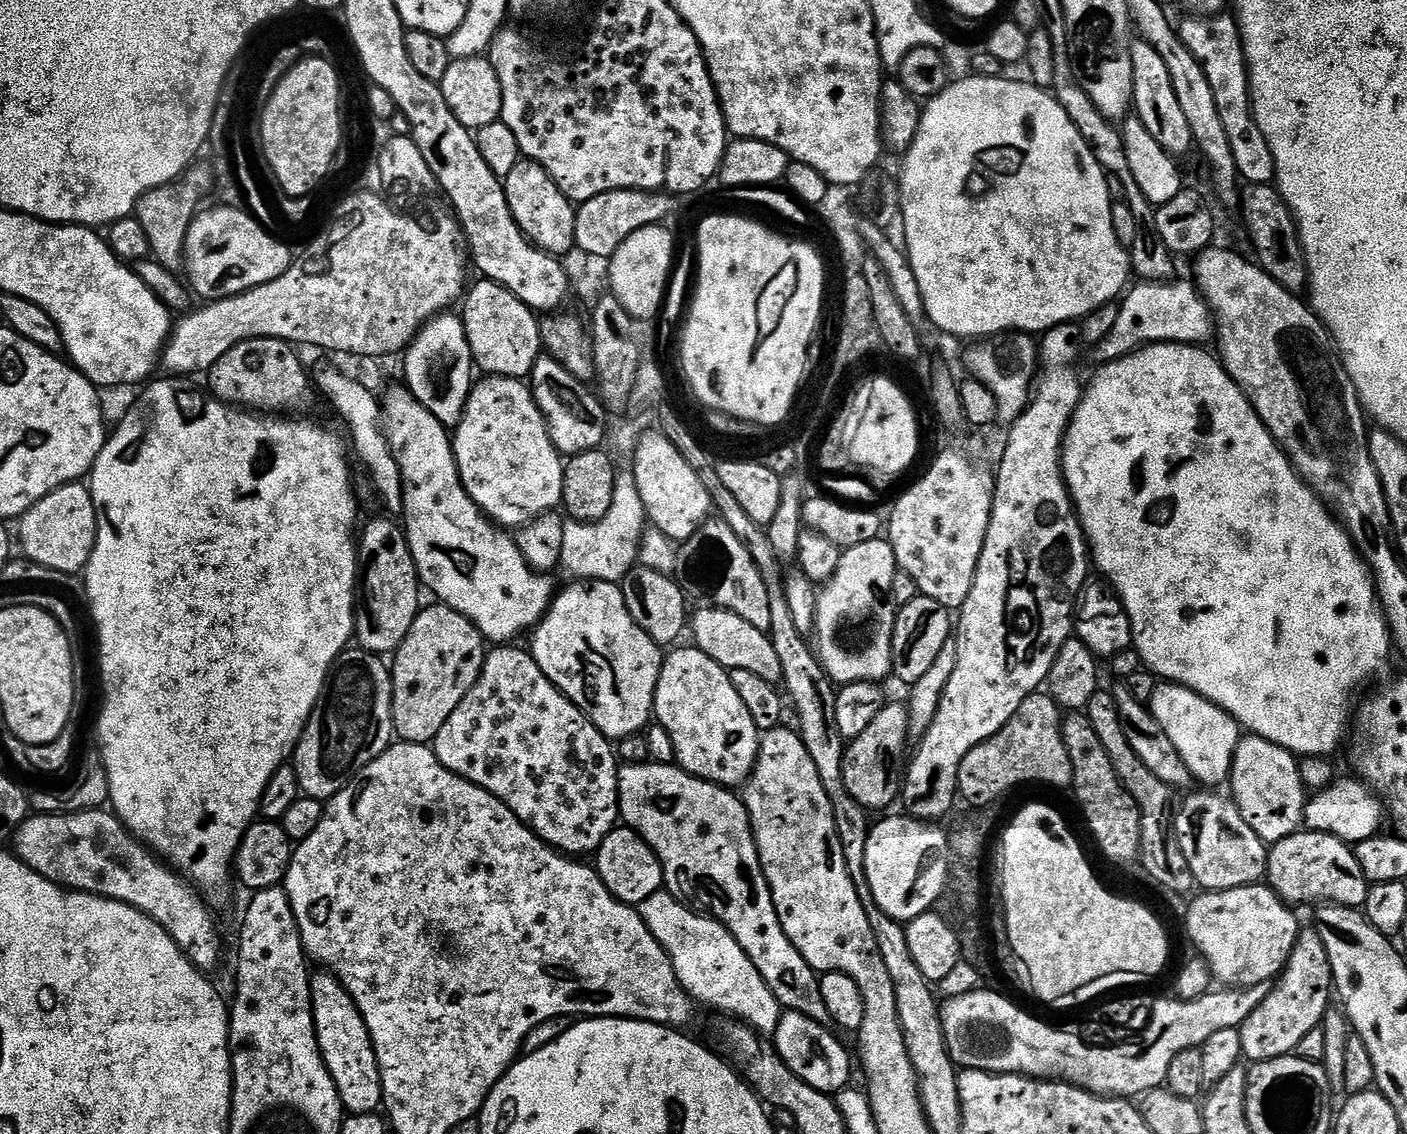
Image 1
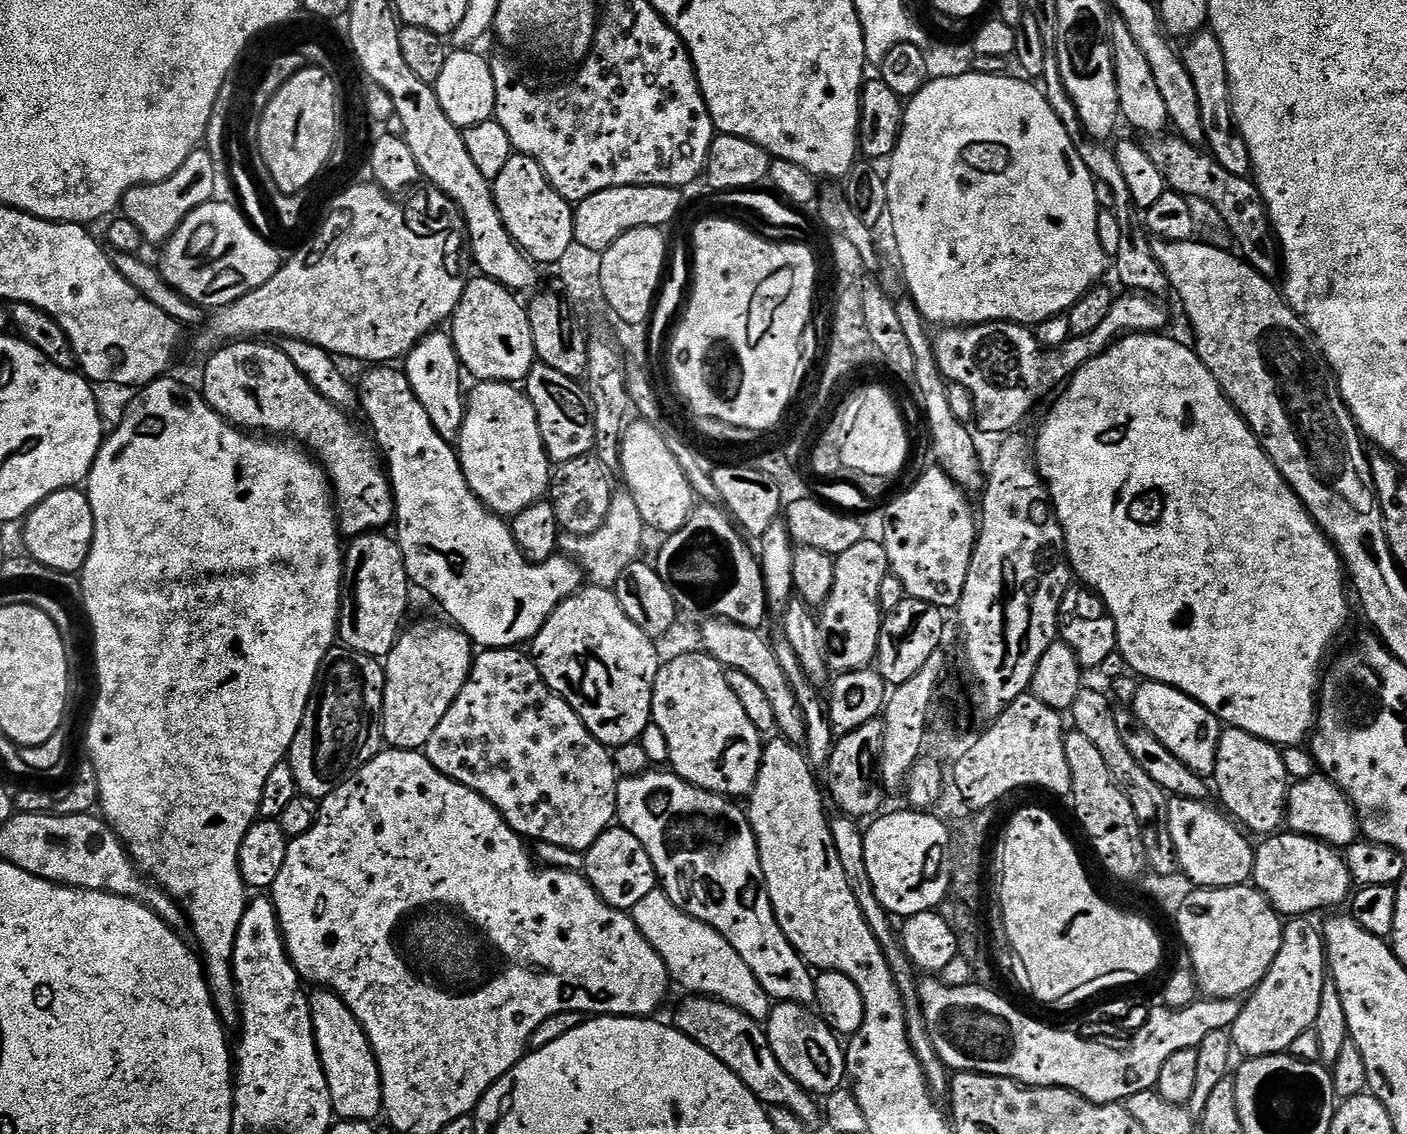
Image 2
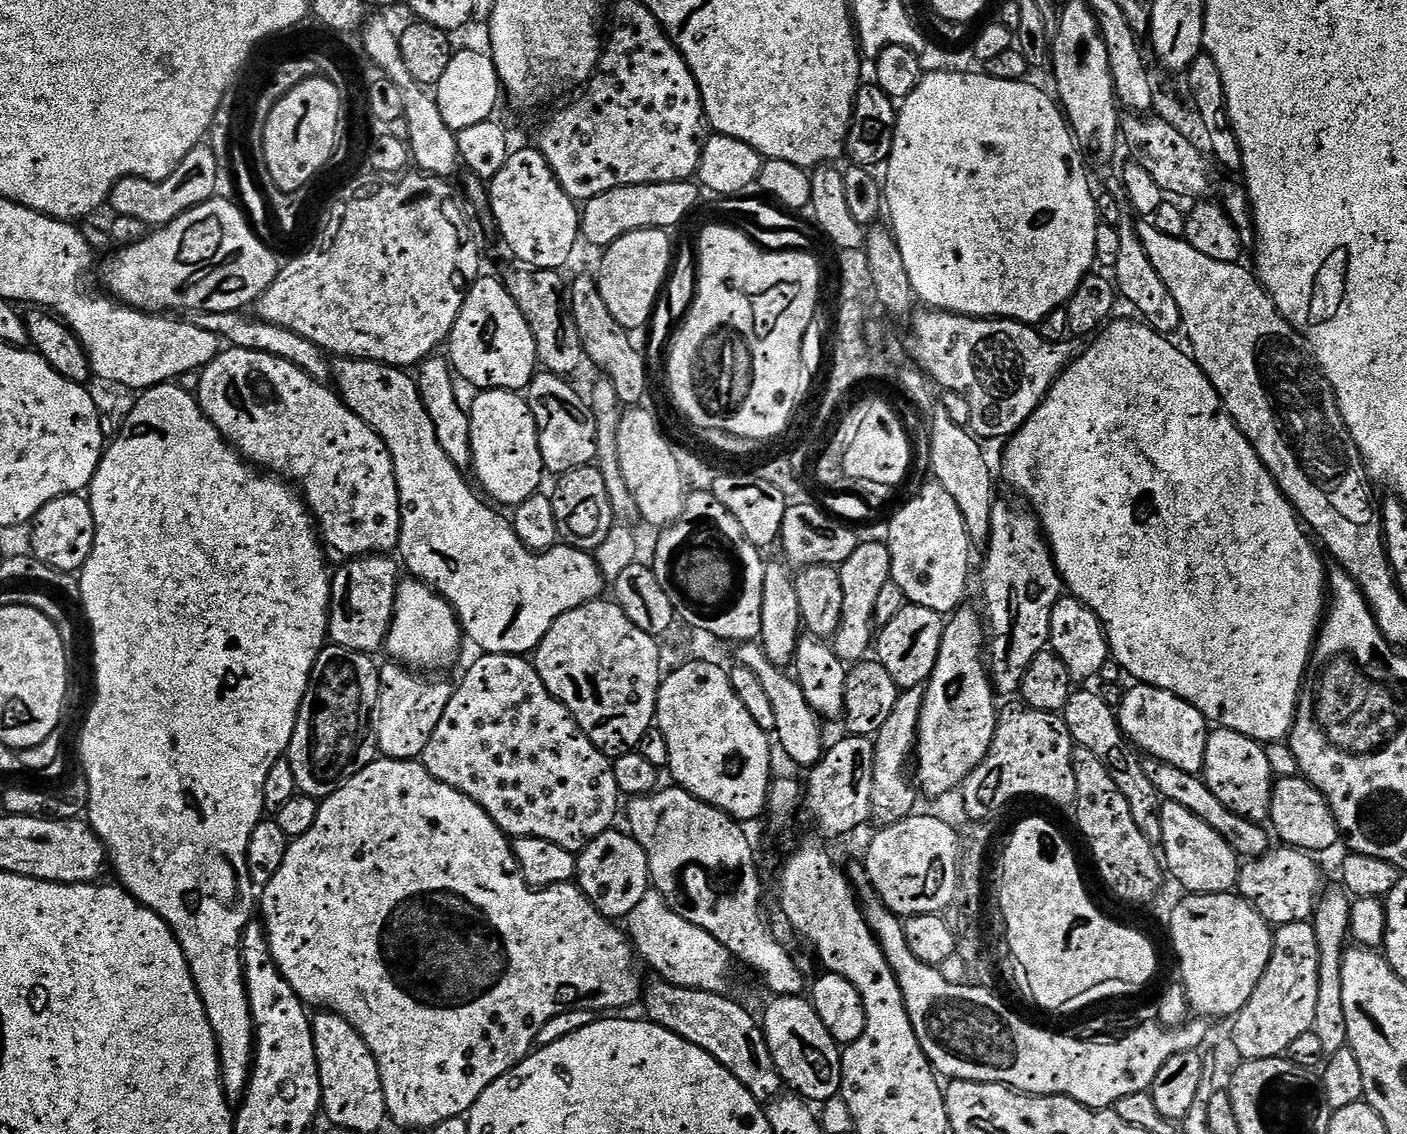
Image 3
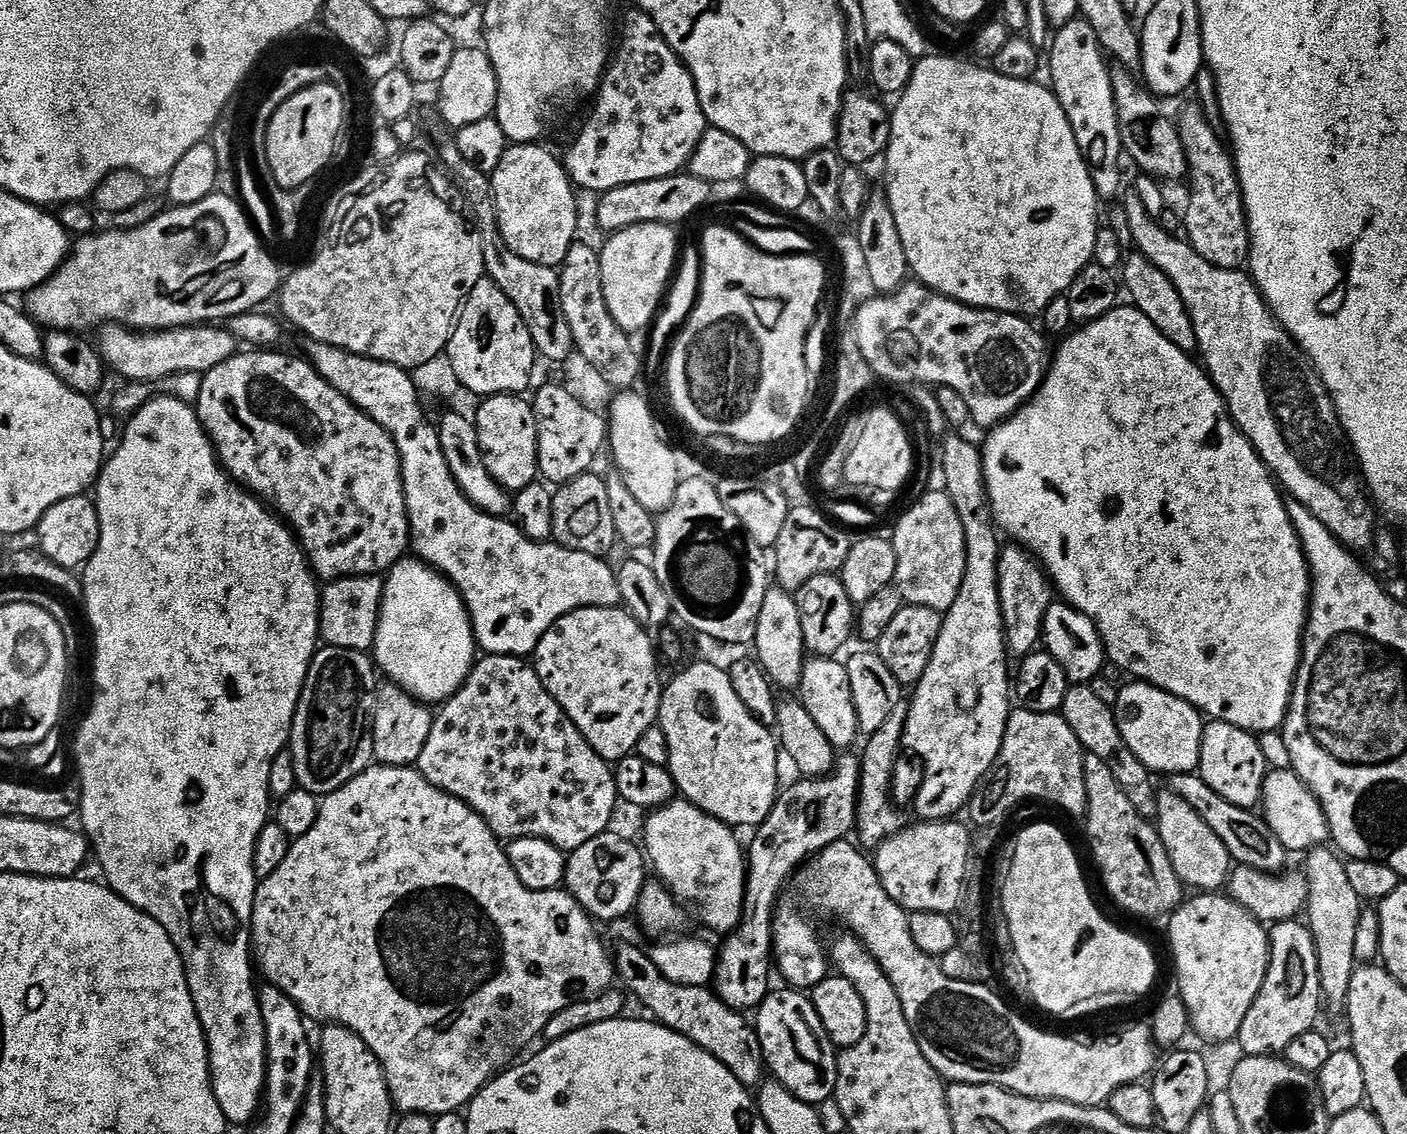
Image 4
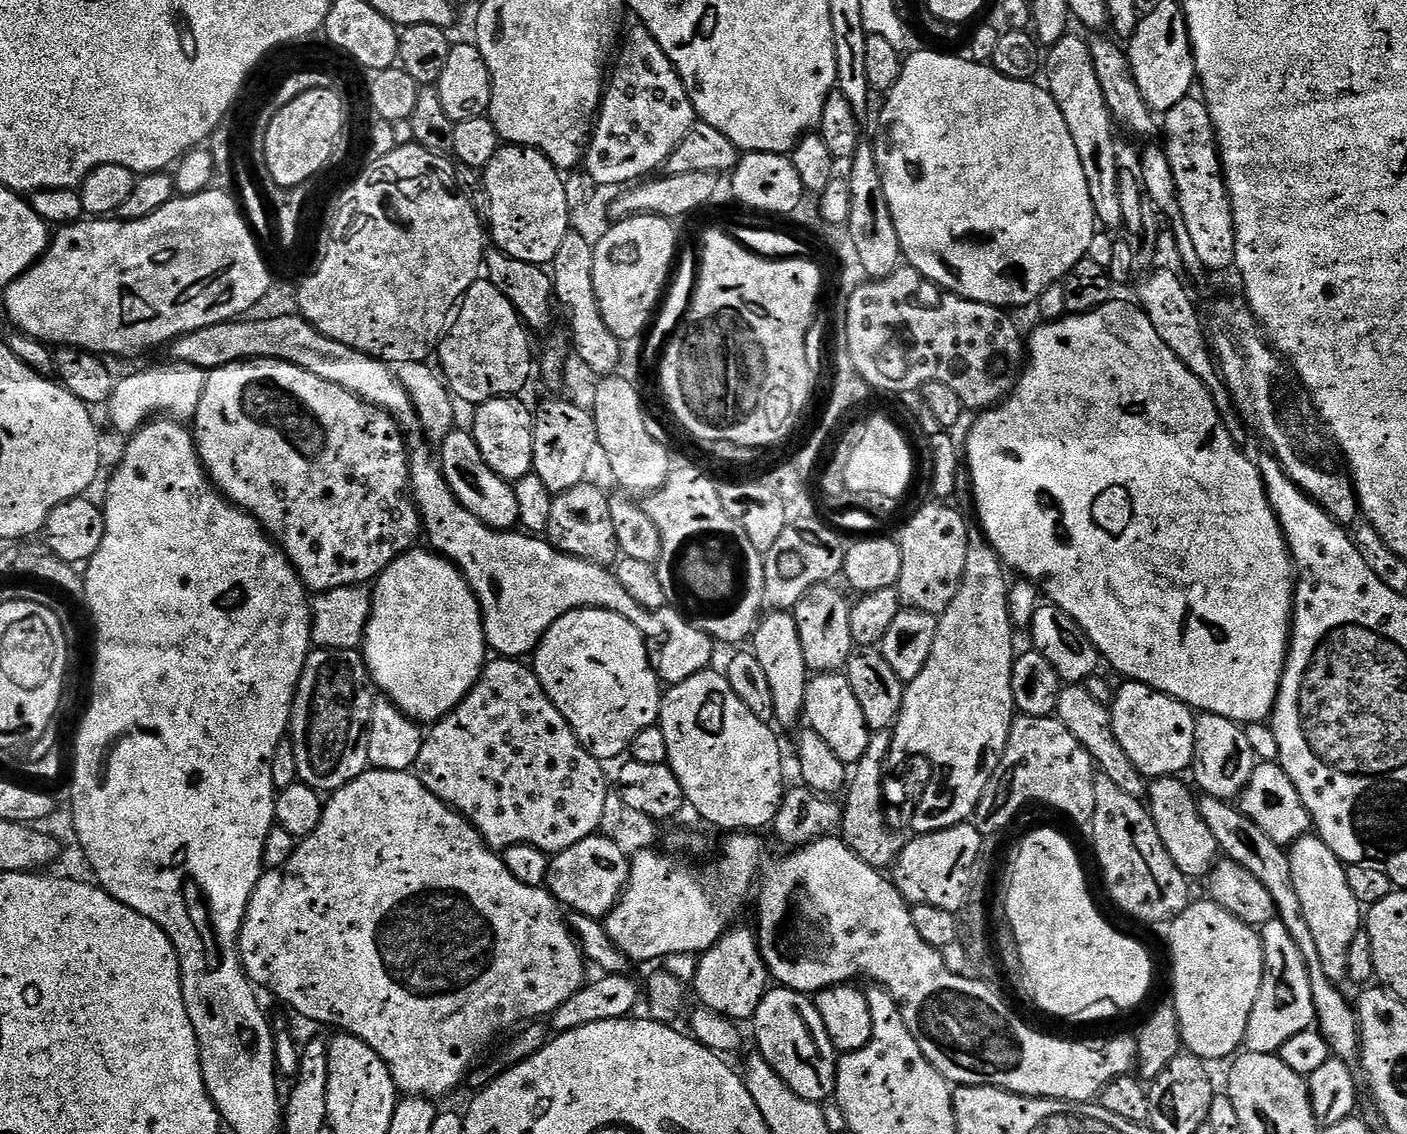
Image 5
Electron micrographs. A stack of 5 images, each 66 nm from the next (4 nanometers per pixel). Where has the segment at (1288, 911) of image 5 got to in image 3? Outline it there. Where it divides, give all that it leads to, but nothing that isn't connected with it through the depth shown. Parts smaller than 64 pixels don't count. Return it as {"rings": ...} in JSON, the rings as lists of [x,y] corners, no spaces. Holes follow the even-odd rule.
{"rings":[[[1153,758],[1145,761],[1144,773],[1150,779],[1156,792],[1165,801],[1186,806],[1195,816],[1202,818],[1212,828],[1221,832],[1228,844],[1241,857],[1255,858],[1268,855],[1270,851],[1270,845],[1268,845],[1269,829],[1263,823],[1247,820],[1234,814],[1234,810],[1230,810],[1230,806],[1226,806],[1226,802],[1222,802],[1222,798],[1218,798],[1218,794],[1214,794],[1214,790],[1210,790],[1210,786],[1199,775],[1178,770],[1177,767]]]}

